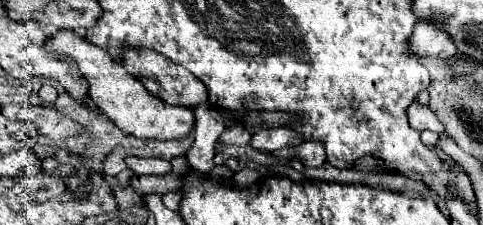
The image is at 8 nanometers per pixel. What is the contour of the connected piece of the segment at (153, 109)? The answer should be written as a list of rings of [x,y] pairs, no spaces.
[[[59,30],[55,36],[51,36],[49,50],[57,50],[57,54],[65,54],[79,66],[81,74],[89,82],[89,88],[87,88],[89,100],[111,122],[115,122],[125,134],[131,134],[131,136],[137,136],[143,140],[145,138],[169,140],[169,138],[183,138],[193,128],[195,118],[193,118],[191,108],[169,106],[169,104],[161,102],[161,98],[153,98],[153,94],[149,94],[149,90],[145,90],[145,86],[141,86],[141,82],[137,78],[133,78],[129,72],[125,72],[125,68],[121,68],[121,66],[115,68],[115,64],[111,62],[111,56],[105,50],[89,44],[85,38],[81,38],[73,30]]]

